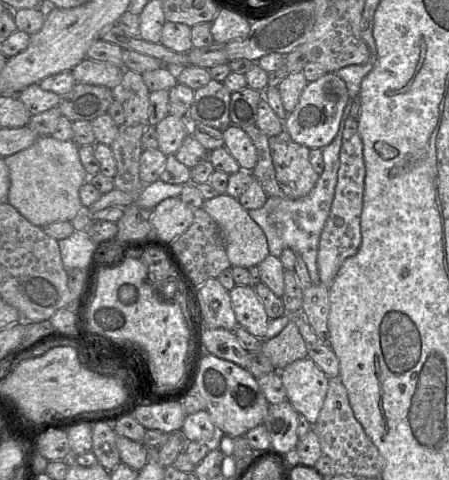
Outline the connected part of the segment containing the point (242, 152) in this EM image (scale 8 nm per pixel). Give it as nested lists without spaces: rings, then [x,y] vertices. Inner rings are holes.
[[[231,124],[222,132],[224,147],[238,162],[240,168],[246,171],[252,171],[257,162],[257,152],[244,129]]]

